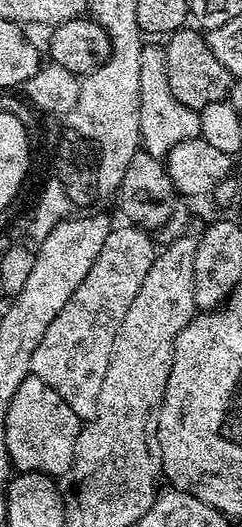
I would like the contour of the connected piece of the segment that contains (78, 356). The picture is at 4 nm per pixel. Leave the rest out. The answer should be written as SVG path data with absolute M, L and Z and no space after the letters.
M124 227L109 231L95 266L87 270L87 278L83 278L79 290L67 298L67 306L59 310L55 322L47 326L47 334L43 334L39 346L35 346L35 354L31 354L32 375L43 378L82 422L93 420L99 410L99 390L103 378L107 378L111 346L123 322L123 314L127 314L131 302L135 302L135 294L139 294L139 286L143 286L143 278L147 278L153 265L155 247L149 237L152 235L143 228Z

